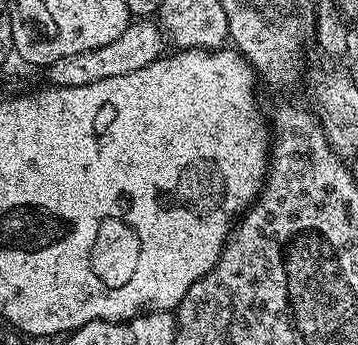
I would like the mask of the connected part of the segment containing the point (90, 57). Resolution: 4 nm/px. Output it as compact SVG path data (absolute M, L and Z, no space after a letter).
M132 21L126 26L124 33L116 37L116 41L100 45L100 49L84 49L84 53L72 53L72 57L60 57L60 61L56 61L48 69L49 82L56 87L75 87L92 85L92 81L104 81L104 77L136 73L136 69L144 69L144 65L156 61L163 54L162 39L164 43L164 32L157 22Z

